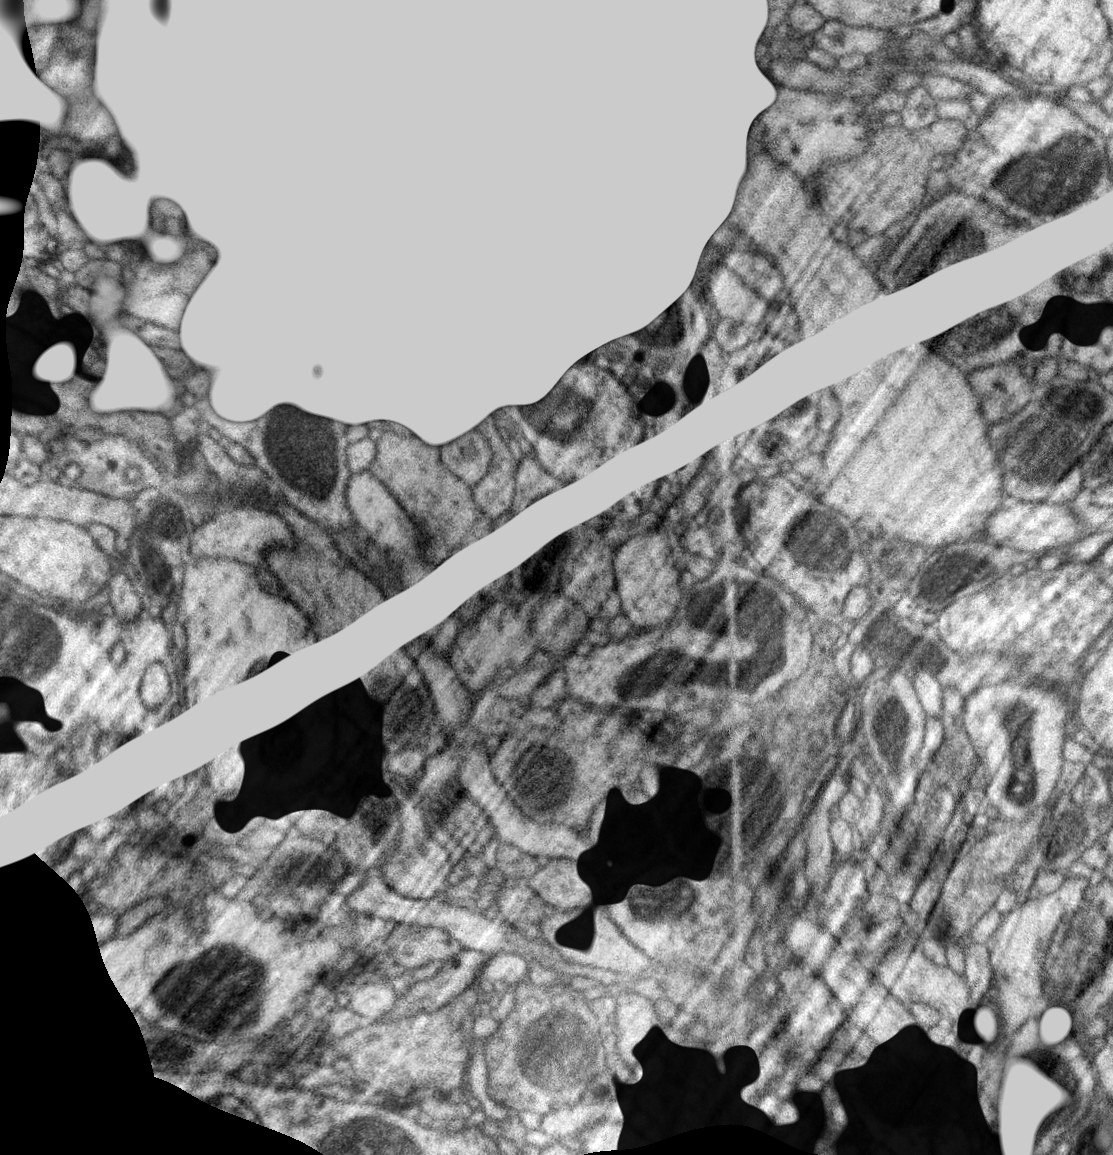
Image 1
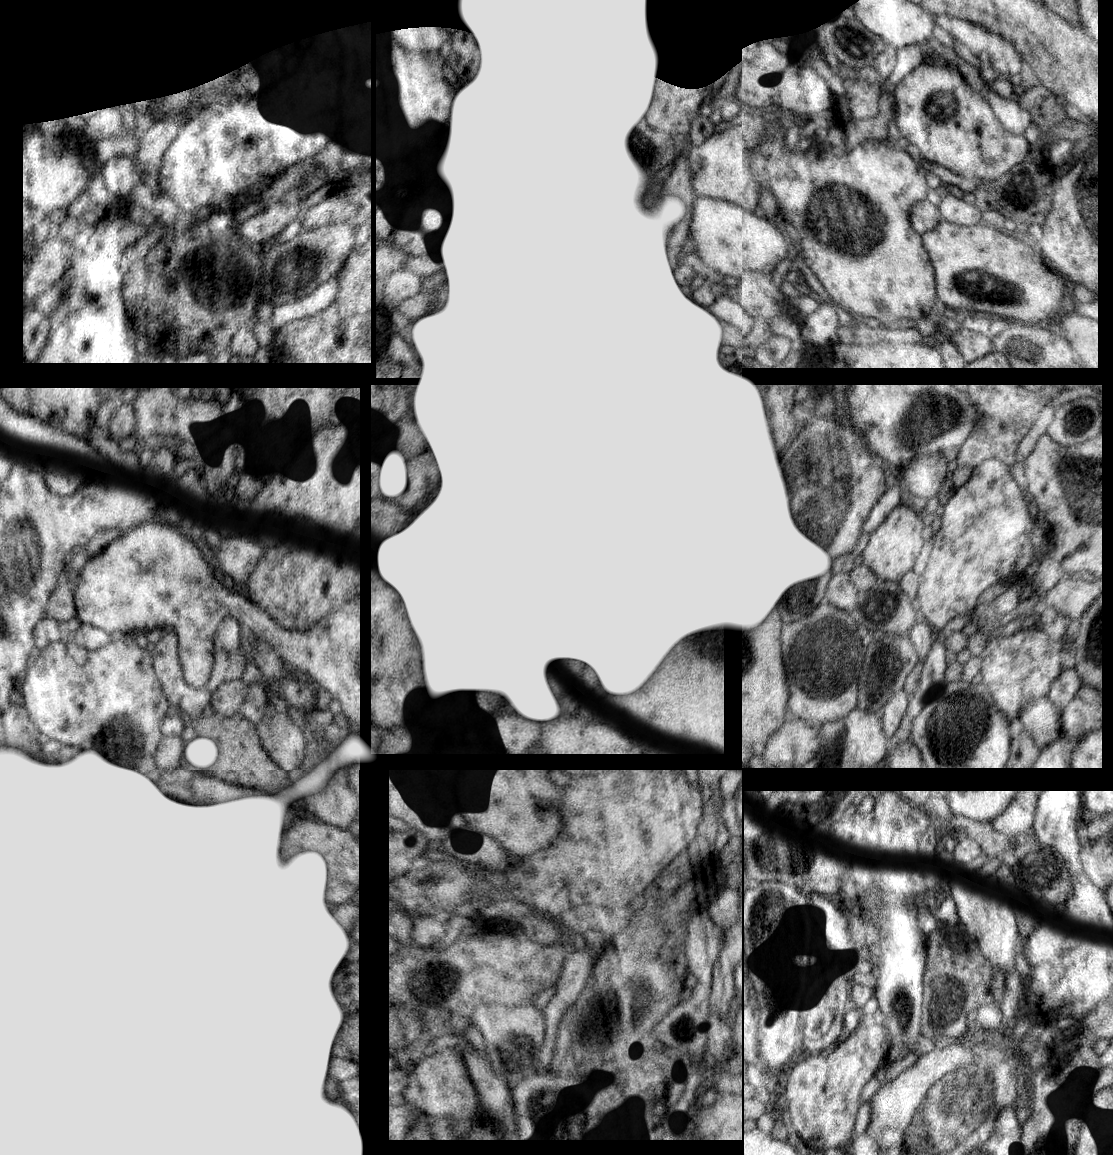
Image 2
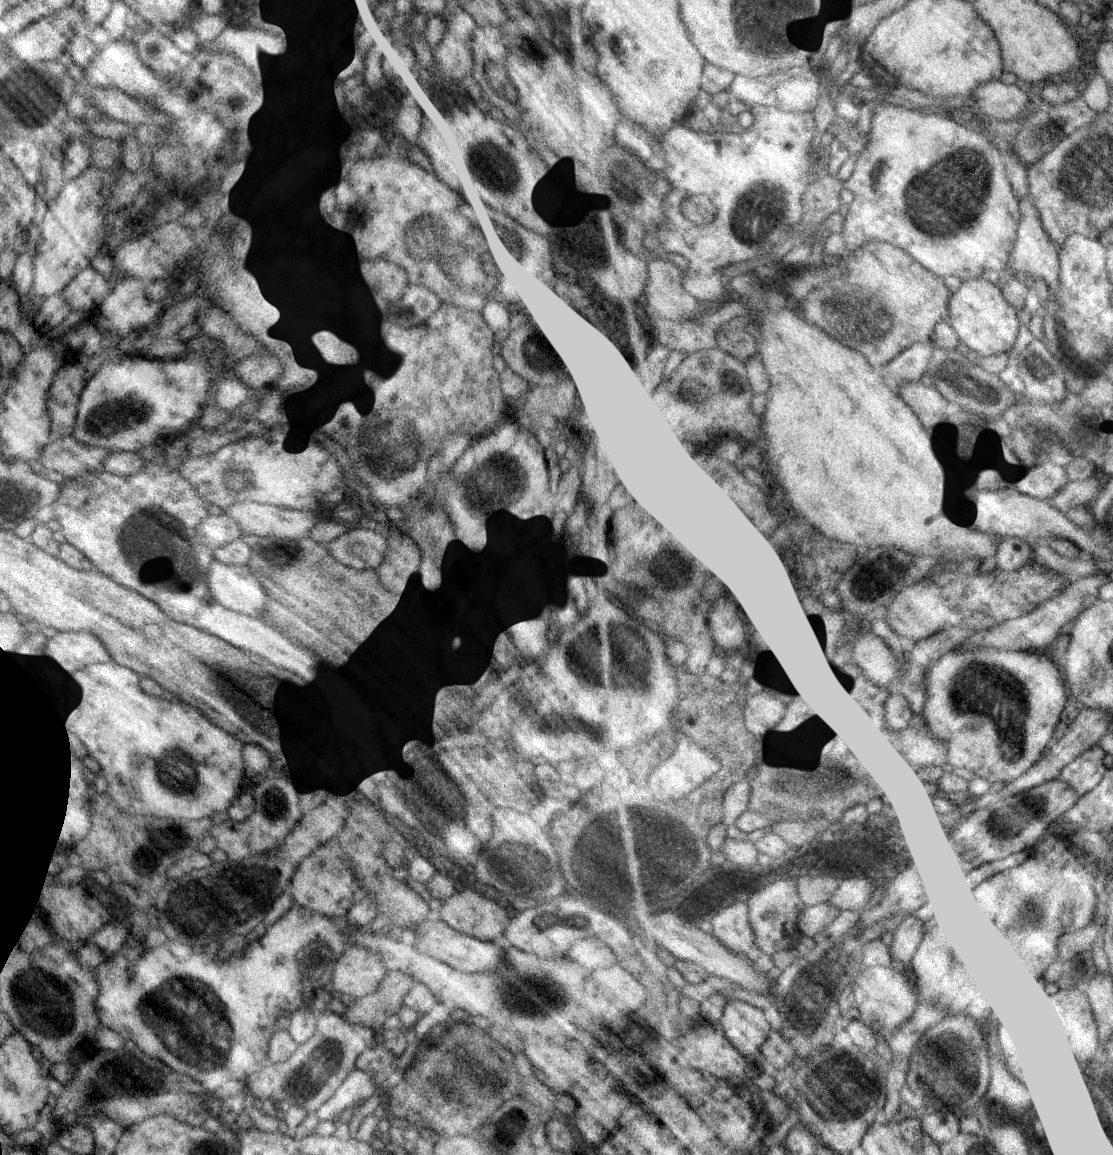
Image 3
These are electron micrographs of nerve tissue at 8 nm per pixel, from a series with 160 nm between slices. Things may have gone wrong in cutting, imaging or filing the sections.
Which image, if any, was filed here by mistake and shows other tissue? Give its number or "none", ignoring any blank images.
none

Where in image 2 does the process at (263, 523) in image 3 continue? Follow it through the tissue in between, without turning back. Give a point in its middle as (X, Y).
(228, 699)

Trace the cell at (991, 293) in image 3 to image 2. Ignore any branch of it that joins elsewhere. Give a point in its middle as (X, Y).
(895, 545)

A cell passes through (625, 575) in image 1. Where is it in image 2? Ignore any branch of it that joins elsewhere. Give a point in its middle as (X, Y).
(504, 797)

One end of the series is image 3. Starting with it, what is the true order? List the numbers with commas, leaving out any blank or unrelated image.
3, 1, 2

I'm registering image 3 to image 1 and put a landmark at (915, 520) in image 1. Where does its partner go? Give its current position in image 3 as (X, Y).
(848, 508)

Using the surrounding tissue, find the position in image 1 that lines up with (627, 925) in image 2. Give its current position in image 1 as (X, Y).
(742, 732)

